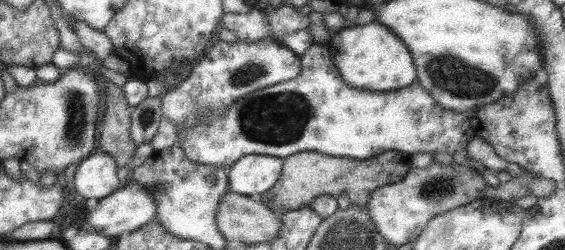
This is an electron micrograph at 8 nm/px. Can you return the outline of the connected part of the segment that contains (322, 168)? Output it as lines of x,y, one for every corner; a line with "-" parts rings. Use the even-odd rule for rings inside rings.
305,151
283,159
282,172
278,181
264,193
260,194
262,203
270,206
280,217
287,211
308,206
319,195
339,195
348,199
351,205
367,205
371,193
379,187
400,183
413,163
408,154
395,151
384,151
380,156
368,160
330,157
323,153

